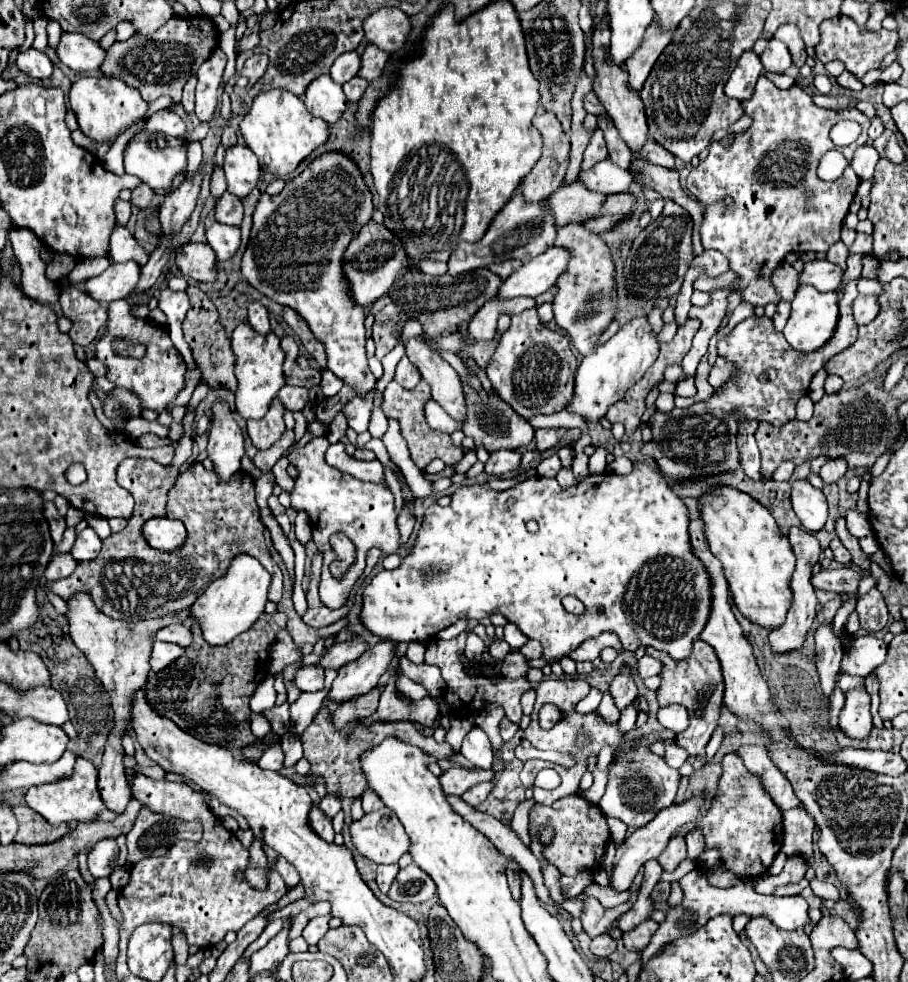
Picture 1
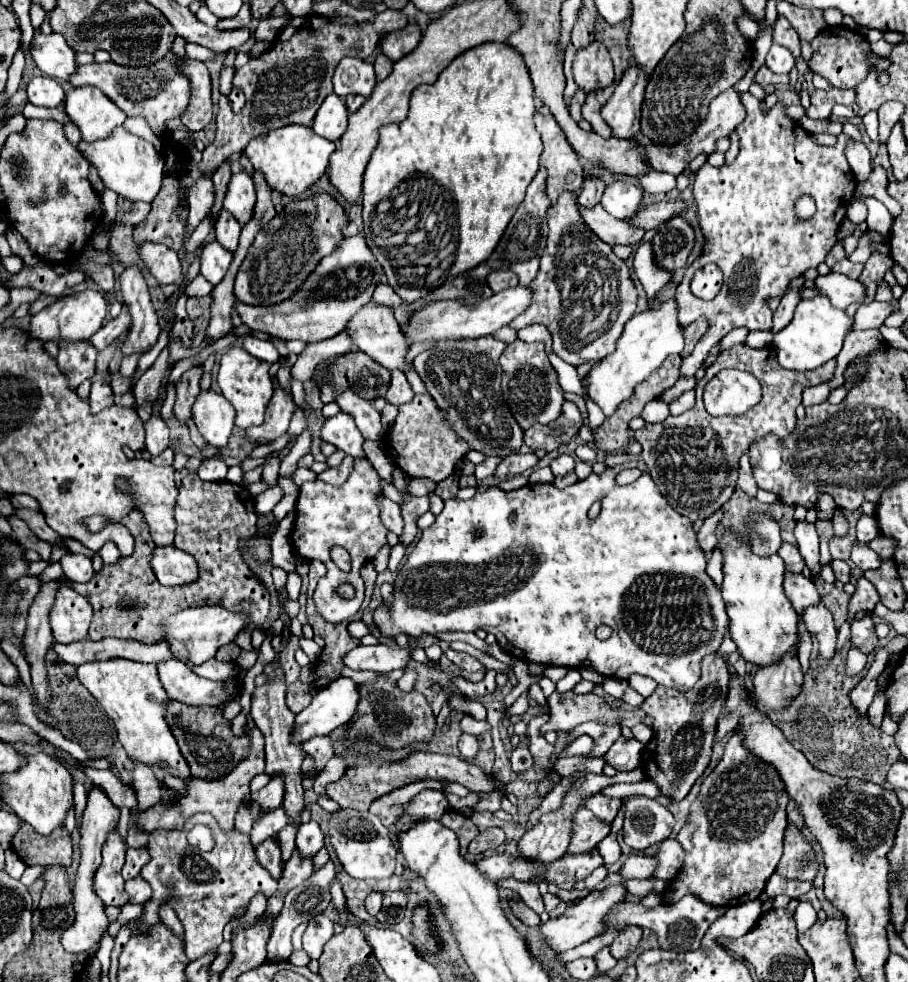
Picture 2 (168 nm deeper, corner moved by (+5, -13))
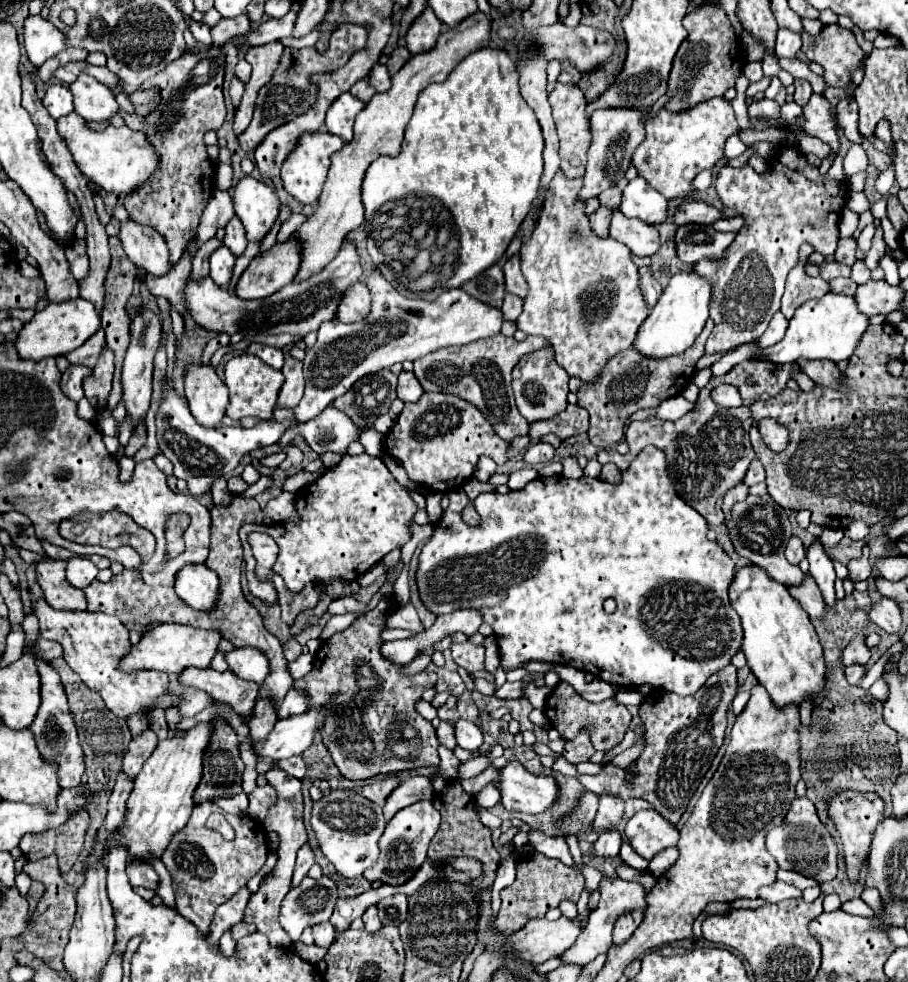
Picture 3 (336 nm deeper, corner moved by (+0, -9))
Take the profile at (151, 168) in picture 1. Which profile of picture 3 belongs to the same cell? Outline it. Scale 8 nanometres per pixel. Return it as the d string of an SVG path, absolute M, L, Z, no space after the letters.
M75 112L63 116L57 120L57 128L61 132L61 136L67 140L67 146L79 166L79 170L91 178L99 188L119 194L119 196L127 196L137 192L141 186L145 186L149 182L149 178L159 170L159 154L155 150L155 146L147 140L147 136L143 132L131 130L129 126L107 126L101 132L93 132L85 126L85 120L77 118Z

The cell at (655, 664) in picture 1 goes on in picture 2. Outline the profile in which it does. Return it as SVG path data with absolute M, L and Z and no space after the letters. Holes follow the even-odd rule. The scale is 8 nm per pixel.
M630 460L614 468L606 468L602 474L590 474L586 480L578 480L572 486L556 488L554 484L528 484L512 492L504 492L498 486L492 486L486 492L476 492L470 500L446 500L444 510L440 516L436 516L436 522L422 532L422 538L414 546L412 554L408 556L406 564L396 576L394 586L394 604L386 606L382 604L374 612L376 626L380 632L388 638L402 632L408 638L420 638L422 634L434 634L444 630L462 630L462 632L474 632L478 628L484 628L486 632L492 632L498 640L498 646L508 652L510 656L524 660L524 662L536 662L542 666L564 666L564 668L592 668L598 674L610 678L610 682L602 682L602 688L606 694L620 698L622 692L628 688L628 680L632 674L642 674L652 678L656 684L676 688L680 692L688 692L698 680L700 680L700 662L704 656L714 654L726 632L728 632L728 614L724 600L720 596L720 588L712 582L712 578L706 574L706 556L700 550L700 544L696 540L696 532L692 528L692 522L684 518L682 514L676 514L668 502L664 502L658 486L652 482L648 474L648 466L642 460ZM624 468L638 468L642 470L642 476L628 484L628 486L616 486L614 478ZM596 500L602 500L602 514L596 520L588 518L588 506L592 506ZM474 530L482 530L482 538L472 538ZM600 624L608 624L612 628L612 636L608 640L598 640L594 636L594 630Z

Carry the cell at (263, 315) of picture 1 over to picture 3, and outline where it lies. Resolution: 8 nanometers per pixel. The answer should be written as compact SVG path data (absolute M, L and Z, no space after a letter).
M259 342L249 344L247 352L253 354L253 356L257 356L257 358L261 358L265 364L269 364L269 366L273 366L273 368L277 368L277 370L281 370L281 366L283 366L283 362L285 362L285 356L283 356L283 352L281 352L279 348L265 346L265 344L259 344Z

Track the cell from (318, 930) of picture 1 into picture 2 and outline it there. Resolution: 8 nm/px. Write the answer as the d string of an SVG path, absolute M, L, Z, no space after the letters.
M320 914L308 922L302 942L304 942L304 950L310 954L310 958L320 958L322 948L332 938L332 934L334 934L334 924L324 914Z

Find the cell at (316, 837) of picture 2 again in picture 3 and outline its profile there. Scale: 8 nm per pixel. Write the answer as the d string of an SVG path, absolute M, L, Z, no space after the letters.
M305 842L305 846L299 848L297 854L297 864L295 864L295 874L293 874L293 886L297 886L309 872L309 868L315 864L315 854L313 848L309 846L309 842Z

